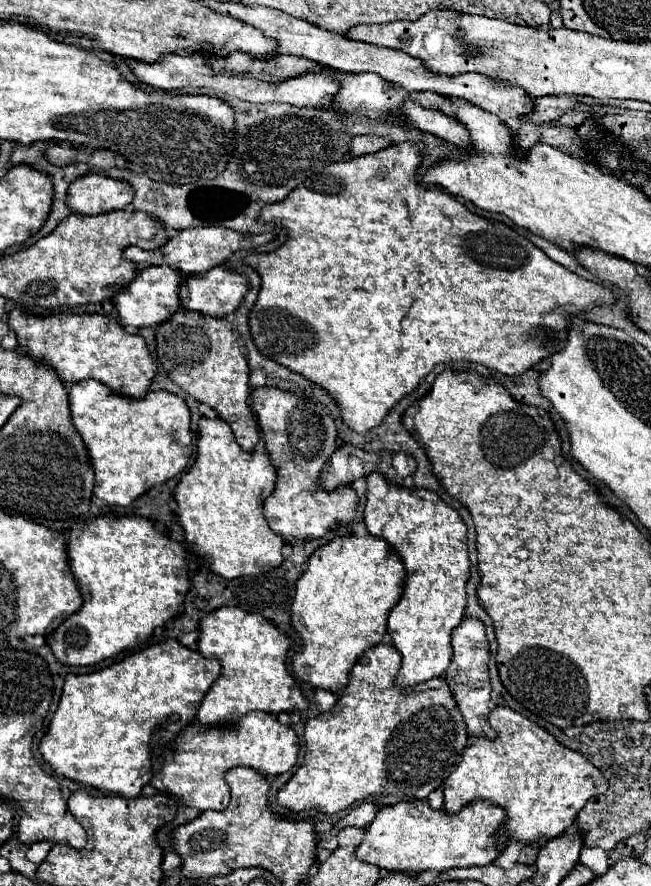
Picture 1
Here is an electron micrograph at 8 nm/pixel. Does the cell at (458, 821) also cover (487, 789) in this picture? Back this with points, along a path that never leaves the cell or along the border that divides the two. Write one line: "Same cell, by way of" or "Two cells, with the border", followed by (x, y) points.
Two cells, with the border (443, 809), (445, 812), (450, 813), (459, 812), (469, 802), (480, 799), (501, 806), (506, 812), (506, 822), (499, 828), (496, 839), (503, 846)

